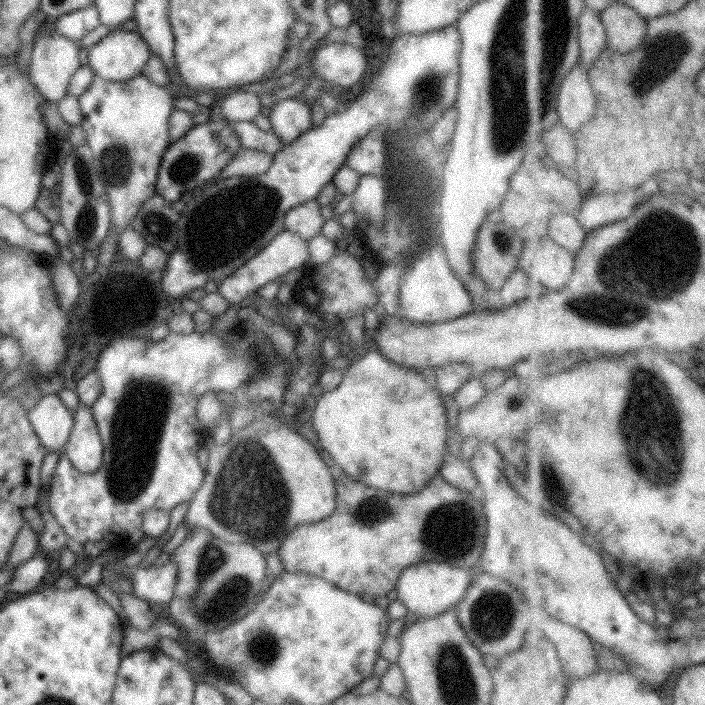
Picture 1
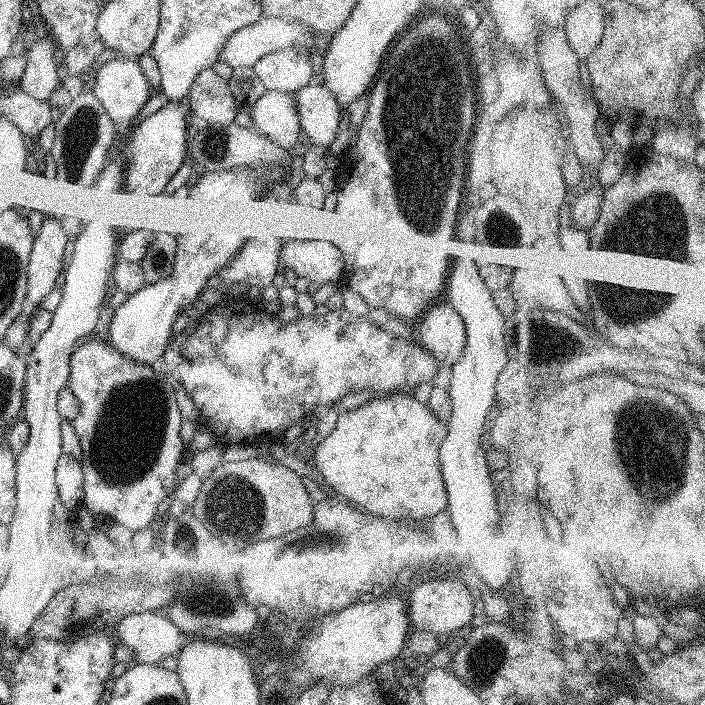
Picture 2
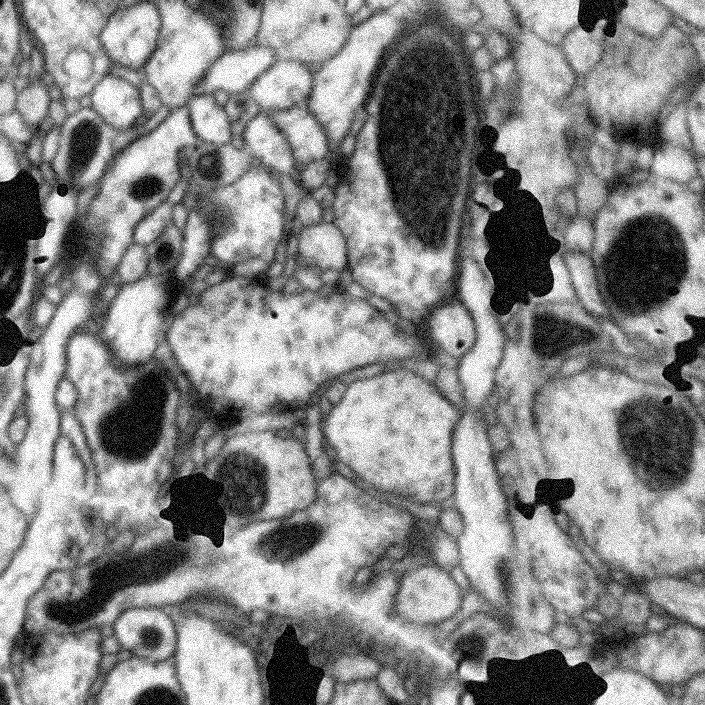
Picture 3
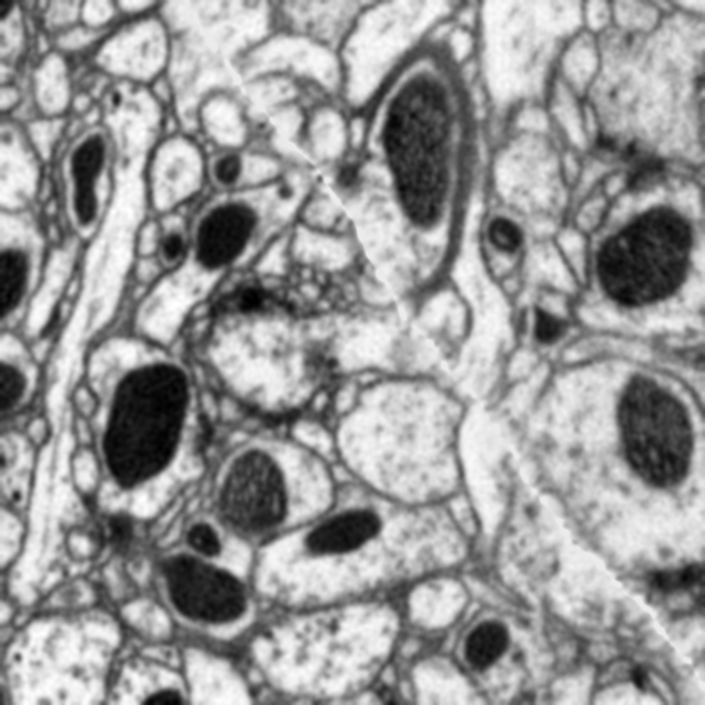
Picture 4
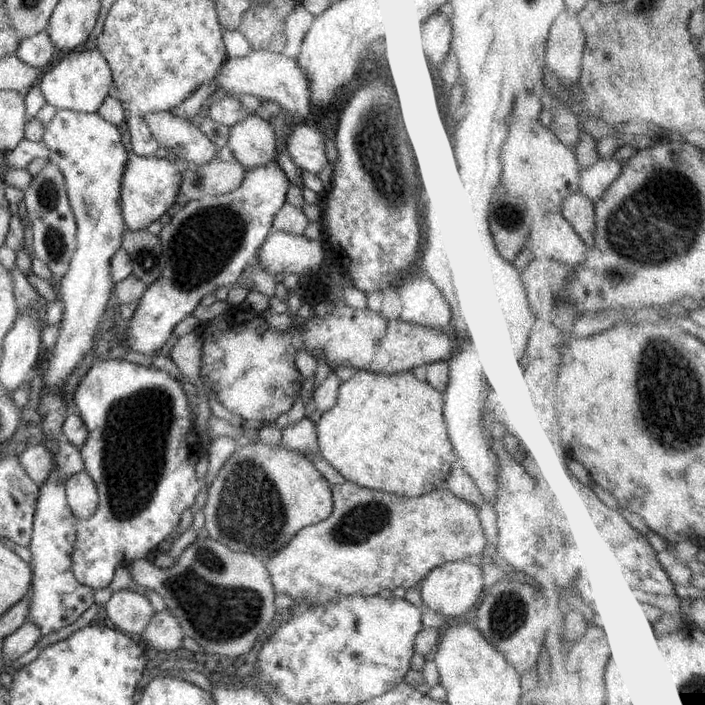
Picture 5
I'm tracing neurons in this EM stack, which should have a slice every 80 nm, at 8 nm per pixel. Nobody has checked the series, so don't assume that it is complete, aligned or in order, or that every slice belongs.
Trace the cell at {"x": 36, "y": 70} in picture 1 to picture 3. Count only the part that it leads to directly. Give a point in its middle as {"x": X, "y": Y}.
{"x": 31, "y": 103}

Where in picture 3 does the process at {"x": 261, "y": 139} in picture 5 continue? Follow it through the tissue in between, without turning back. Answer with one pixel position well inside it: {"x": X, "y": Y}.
{"x": 264, "y": 141}

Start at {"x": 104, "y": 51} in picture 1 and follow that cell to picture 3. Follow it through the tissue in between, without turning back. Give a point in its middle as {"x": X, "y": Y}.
{"x": 129, "y": 36}

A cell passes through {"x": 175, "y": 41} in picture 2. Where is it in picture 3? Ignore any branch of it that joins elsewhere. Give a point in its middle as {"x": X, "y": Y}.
{"x": 188, "y": 41}

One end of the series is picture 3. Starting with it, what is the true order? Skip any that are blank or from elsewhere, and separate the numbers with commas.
3, 2, 4, 5, 1

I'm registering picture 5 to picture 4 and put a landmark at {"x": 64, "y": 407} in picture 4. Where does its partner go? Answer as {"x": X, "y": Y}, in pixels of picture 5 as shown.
{"x": 54, "y": 441}

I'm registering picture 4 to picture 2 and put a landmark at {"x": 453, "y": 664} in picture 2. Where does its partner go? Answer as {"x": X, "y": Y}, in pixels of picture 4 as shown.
{"x": 449, "y": 661}

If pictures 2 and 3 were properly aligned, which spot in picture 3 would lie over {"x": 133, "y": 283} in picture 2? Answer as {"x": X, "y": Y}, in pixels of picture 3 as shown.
{"x": 137, "y": 268}

